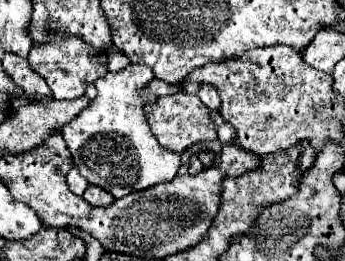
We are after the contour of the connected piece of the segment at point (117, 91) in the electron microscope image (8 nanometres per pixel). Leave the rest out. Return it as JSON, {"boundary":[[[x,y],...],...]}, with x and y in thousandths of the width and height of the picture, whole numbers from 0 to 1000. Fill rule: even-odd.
{"boundary":[[[377,245],[359,268],[313,276],[272,314],[284,368],[261,406],[174,498],[232,667],[261,705],[313,728],[330,759],[493,697],[522,644],[522,590],[458,552],[417,444],[429,375],[412,375],[400,345],[441,299],[441,268],[412,245]]]}

